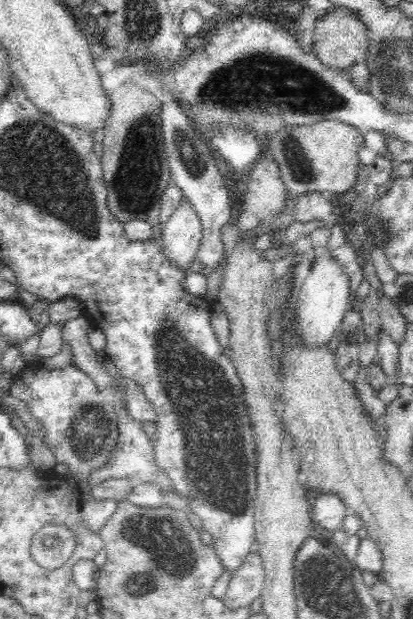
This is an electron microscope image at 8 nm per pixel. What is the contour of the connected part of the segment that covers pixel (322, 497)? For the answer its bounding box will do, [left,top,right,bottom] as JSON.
[313,494,349,532]

